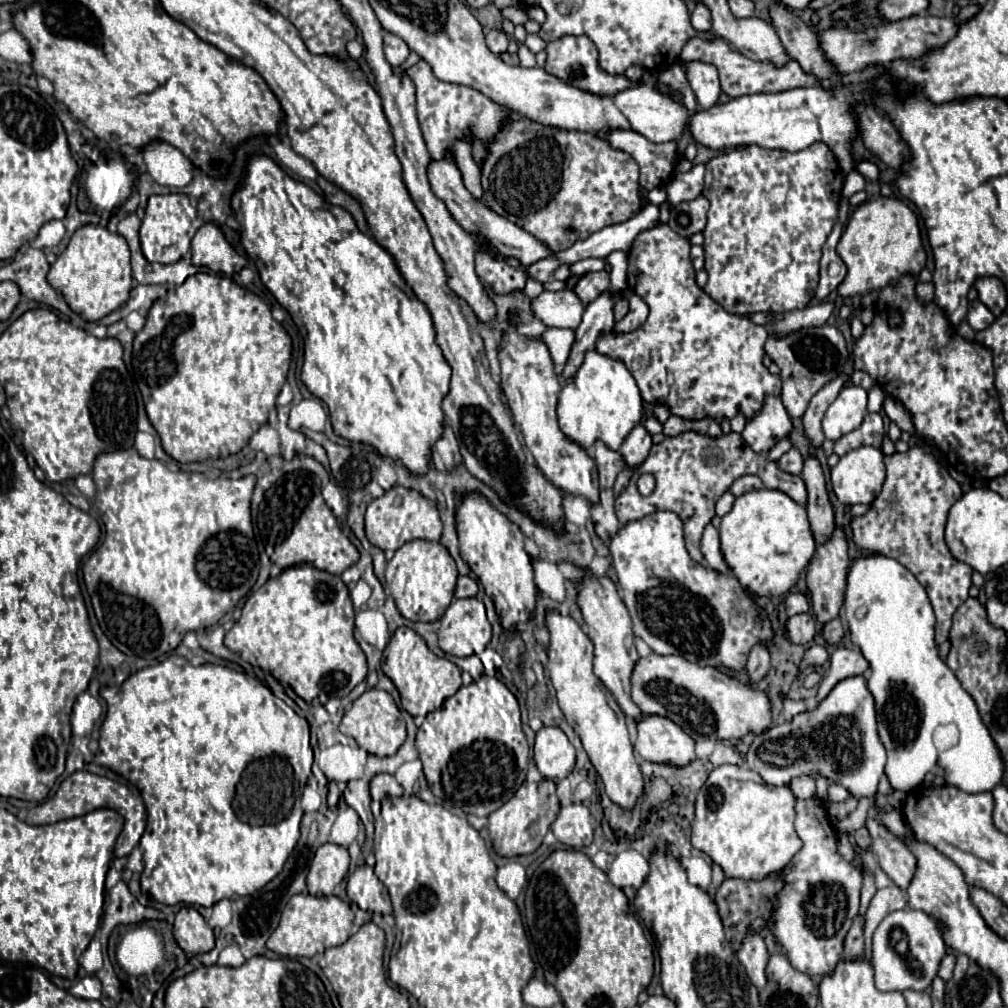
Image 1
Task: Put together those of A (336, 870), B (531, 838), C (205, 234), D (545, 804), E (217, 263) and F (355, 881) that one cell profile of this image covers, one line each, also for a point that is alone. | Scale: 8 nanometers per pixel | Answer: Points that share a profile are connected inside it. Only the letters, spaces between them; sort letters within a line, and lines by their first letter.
A
B D
C E
F

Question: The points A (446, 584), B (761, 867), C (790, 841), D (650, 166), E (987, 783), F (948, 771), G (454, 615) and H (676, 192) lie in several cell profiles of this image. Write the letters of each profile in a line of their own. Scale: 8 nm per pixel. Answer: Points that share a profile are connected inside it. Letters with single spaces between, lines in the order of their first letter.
A
B C
D
E F
G
H

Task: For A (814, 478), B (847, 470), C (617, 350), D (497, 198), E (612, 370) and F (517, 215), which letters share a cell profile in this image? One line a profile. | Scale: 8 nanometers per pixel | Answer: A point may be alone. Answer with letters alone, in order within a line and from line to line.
A
B
C
D F
E

